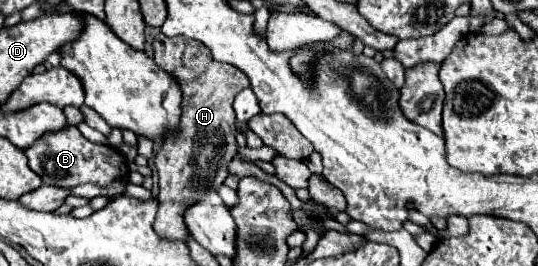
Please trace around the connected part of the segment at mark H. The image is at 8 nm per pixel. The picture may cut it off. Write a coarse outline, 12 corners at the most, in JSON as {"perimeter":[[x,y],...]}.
{"perimeter":[[156,35],[182,89],[166,135],[154,231],[188,243],[186,207],[218,191],[236,157],[238,67],[196,39]]}

